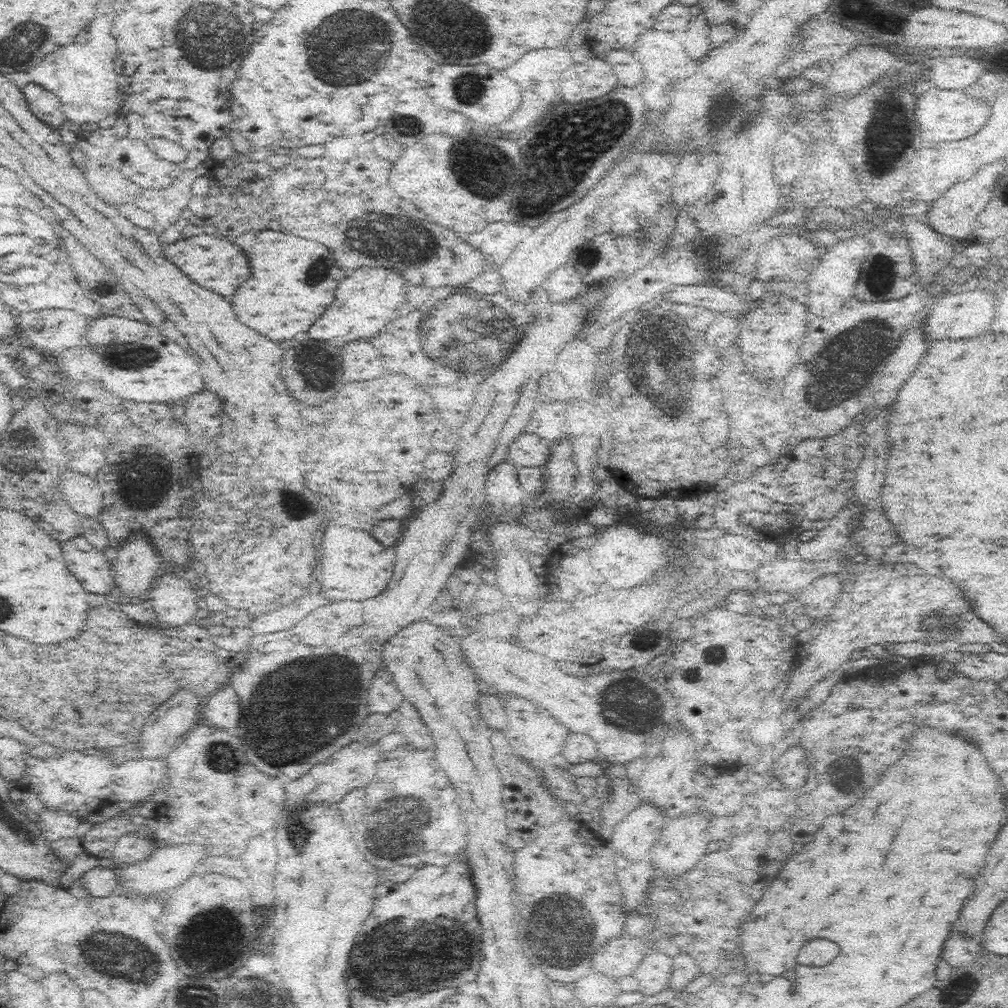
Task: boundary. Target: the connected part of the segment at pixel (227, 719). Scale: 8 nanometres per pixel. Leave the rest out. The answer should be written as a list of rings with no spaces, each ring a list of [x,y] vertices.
[[[227,685],[211,694],[202,704],[201,720],[233,730],[240,716],[240,699],[234,687]]]

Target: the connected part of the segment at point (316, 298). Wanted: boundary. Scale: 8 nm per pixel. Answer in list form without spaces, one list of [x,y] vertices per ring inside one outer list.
[[[250,225],[243,231],[238,231],[232,238],[234,244],[242,247],[250,260],[252,276],[246,280],[234,294],[232,306],[238,314],[238,318],[252,330],[260,332],[268,340],[284,342],[296,338],[296,334],[306,332],[316,320],[320,320],[320,314],[334,302],[334,292],[338,284],[344,280],[344,274],[334,262],[332,251],[326,248],[321,242],[312,238],[306,238],[289,232],[288,230],[270,225]]]

